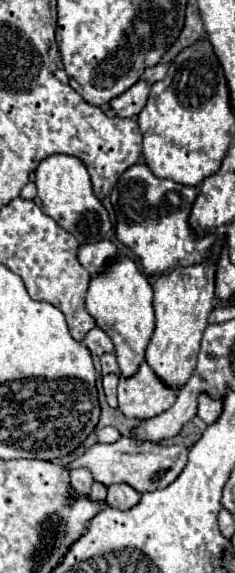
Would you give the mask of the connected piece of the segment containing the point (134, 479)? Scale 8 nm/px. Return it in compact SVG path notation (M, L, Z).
M122 436L114 444L94 444L92 448L86 450L84 456L78 460L66 464L68 470L72 468L88 468L94 476L94 480L100 480L102 484L130 484L136 488L140 494L142 492L154 492L160 488L166 488L176 480L176 476L184 470L188 462L188 448L180 444L158 444L158 442L148 442L148 440L134 440Z

